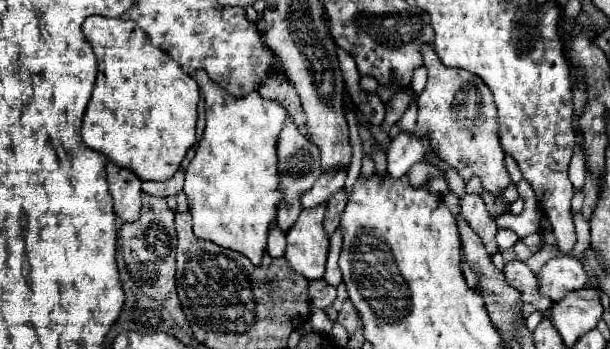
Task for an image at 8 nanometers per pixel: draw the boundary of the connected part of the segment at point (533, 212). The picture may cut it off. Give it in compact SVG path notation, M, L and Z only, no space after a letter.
M522 180L516 188L520 192L520 198L524 200L524 212L520 216L510 216L510 220L496 220L496 226L514 230L520 238L524 238L528 234L538 232L542 208L538 206L538 198L526 180Z

